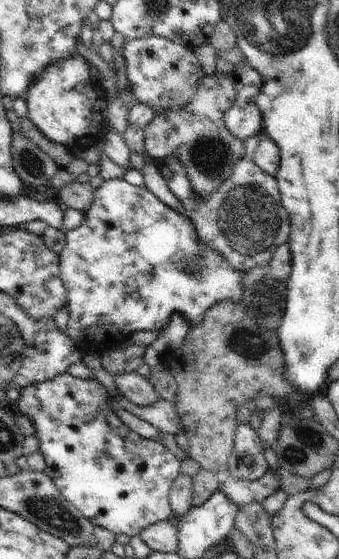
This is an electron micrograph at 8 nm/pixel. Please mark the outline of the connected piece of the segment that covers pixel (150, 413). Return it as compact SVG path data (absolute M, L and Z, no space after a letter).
M117 390L114 399L121 407L136 417L150 422L160 432L169 432L177 435L182 432L180 425L180 414L177 412L176 404L159 398L153 406L137 406Z

